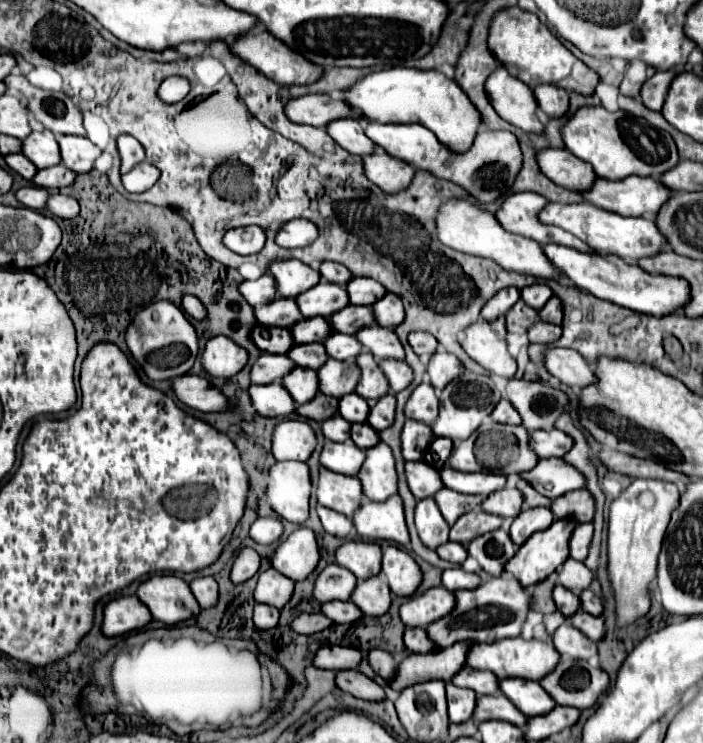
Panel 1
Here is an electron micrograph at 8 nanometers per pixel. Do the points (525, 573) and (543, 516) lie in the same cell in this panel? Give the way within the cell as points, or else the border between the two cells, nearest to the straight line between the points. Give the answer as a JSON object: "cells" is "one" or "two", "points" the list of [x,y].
{"cells":"two","points":[[518,547],[522,546],[534,533],[537,533],[538,531],[545,531],[546,529],[548,529],[548,527],[552,525],[555,519]]}

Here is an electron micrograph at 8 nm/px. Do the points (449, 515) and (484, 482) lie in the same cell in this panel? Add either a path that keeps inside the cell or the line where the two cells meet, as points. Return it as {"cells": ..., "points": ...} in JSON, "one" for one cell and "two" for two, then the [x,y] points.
{"cells":"two","points":[[445,486],[448,489],[451,489],[452,491],[457,491],[458,493],[481,495],[483,496],[483,498]]}

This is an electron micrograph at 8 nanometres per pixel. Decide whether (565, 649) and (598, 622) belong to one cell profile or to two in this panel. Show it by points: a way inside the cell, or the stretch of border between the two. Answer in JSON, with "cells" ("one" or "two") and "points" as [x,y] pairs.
{"cells":"two","points":[[567,620],[597,644]]}

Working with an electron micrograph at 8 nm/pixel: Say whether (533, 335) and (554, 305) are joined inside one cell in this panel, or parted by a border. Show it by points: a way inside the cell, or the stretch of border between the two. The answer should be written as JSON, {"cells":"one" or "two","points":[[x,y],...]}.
{"cells":"two","points":[[538,317],[542,321],[546,321],[546,323],[561,325]]}

